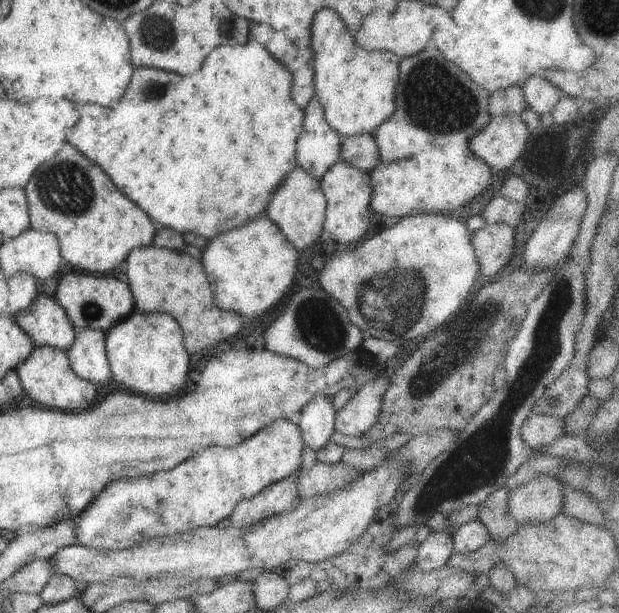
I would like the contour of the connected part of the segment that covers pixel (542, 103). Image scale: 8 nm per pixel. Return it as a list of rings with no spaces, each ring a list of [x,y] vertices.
[[[537,74],[528,77],[521,86],[528,109],[538,114],[552,113],[555,104],[565,96],[549,80]]]

